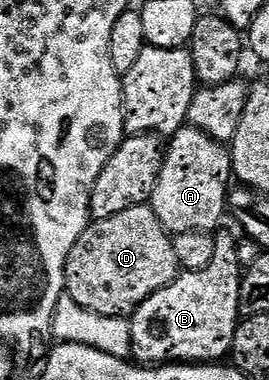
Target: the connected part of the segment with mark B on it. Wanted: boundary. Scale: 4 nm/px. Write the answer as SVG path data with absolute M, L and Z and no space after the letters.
M226 228L214 234L216 256L212 256L212 264L200 272L187 270L179 273L172 284L160 288L136 312L130 315L130 331L132 332L133 361L138 364L214 364L225 359L232 348L232 336L236 336L236 328L240 321L240 284L244 268L240 264L238 238L230 235Z

